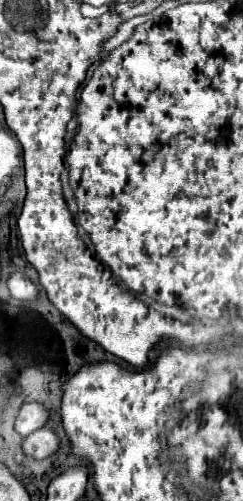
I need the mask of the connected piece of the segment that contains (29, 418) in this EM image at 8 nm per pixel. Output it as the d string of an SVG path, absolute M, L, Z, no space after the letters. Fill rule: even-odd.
M38 402L24 404L16 418L16 432L22 436L28 436L40 430L42 426L46 426L46 422L48 422L48 410L44 408L44 404L38 404Z

